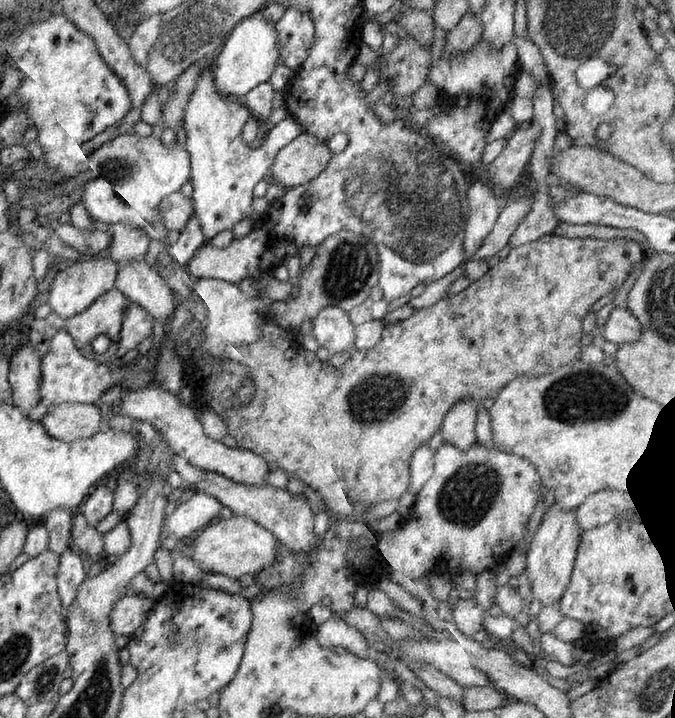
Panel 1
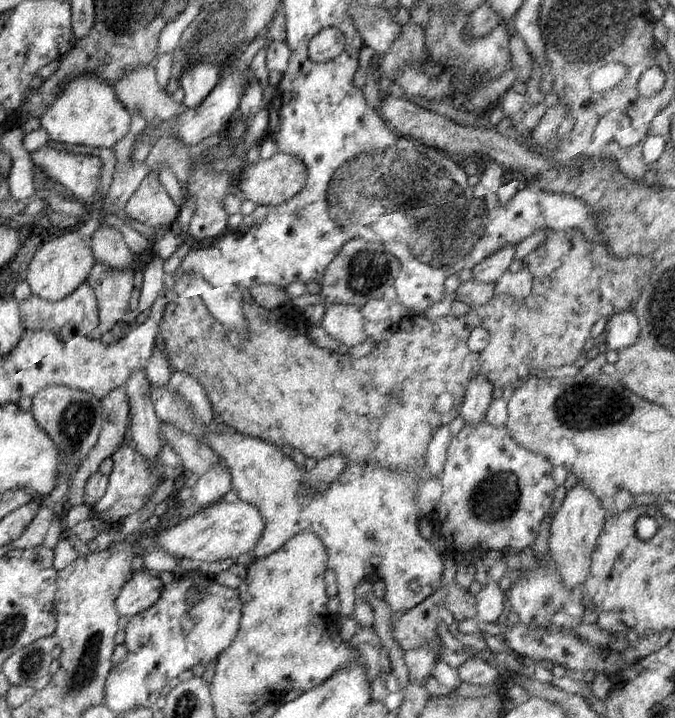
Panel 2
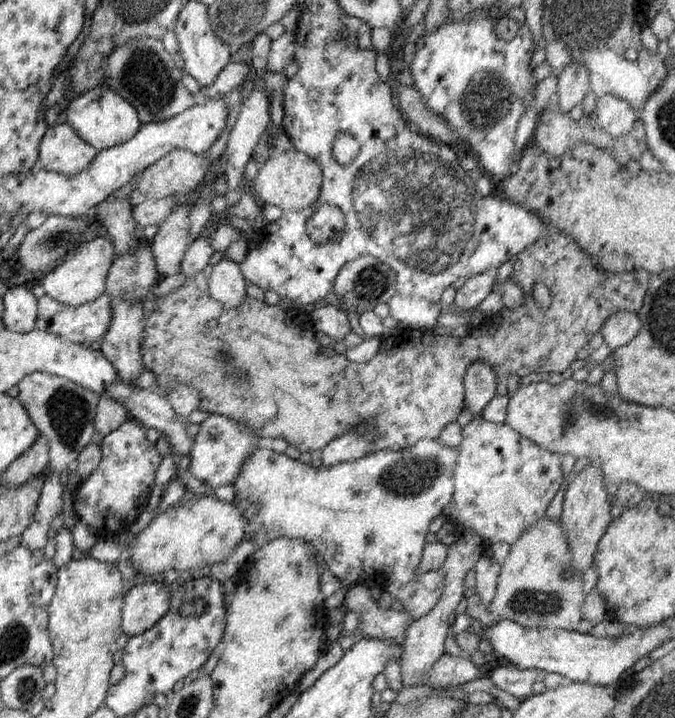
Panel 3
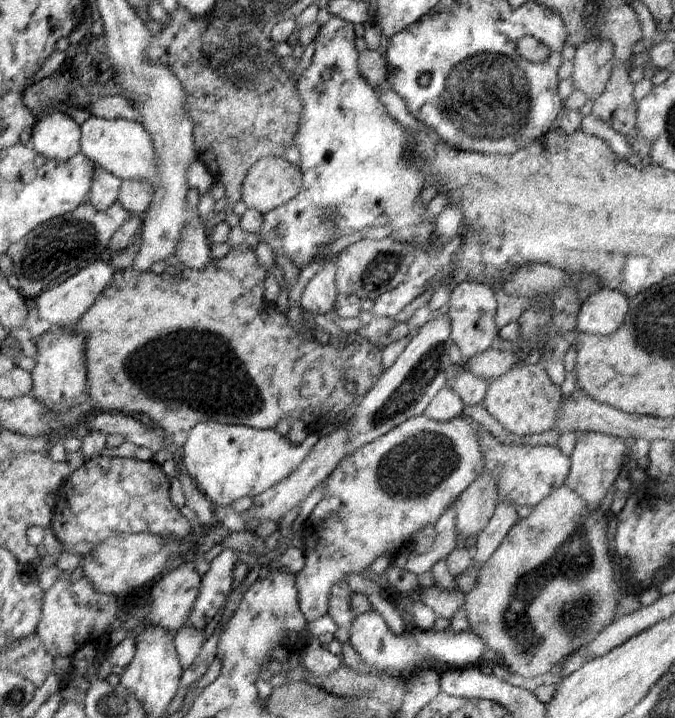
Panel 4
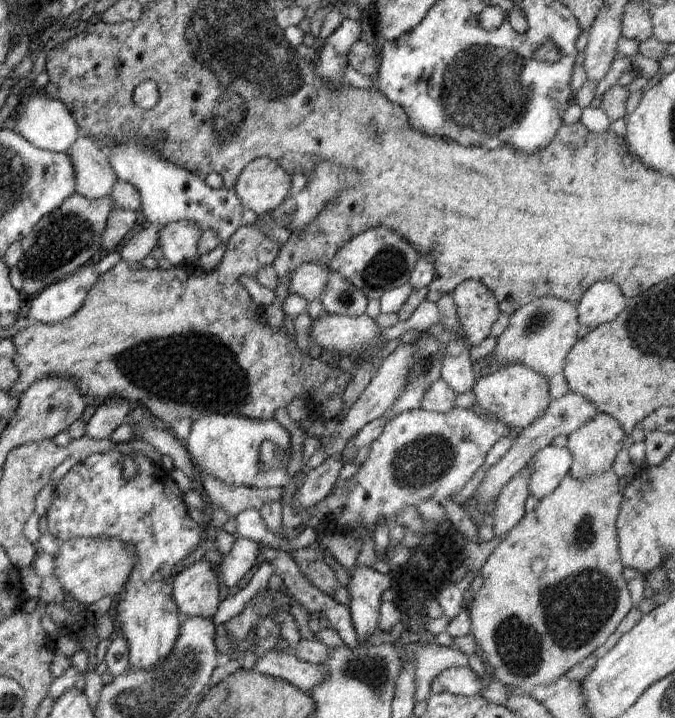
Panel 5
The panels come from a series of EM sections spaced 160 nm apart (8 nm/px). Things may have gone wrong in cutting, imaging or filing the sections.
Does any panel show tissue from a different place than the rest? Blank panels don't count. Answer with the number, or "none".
none

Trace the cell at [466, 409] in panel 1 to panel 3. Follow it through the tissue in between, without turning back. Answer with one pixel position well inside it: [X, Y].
[480, 389]

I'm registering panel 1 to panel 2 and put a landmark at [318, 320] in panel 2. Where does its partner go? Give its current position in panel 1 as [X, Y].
[307, 317]

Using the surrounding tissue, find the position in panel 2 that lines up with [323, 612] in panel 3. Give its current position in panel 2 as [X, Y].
[329, 607]

